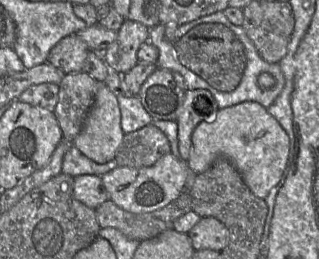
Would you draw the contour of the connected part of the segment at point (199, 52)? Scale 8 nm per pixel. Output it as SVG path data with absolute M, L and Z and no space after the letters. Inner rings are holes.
M202 23L173 42L178 61L221 92L232 92L241 82L247 56L234 32L220 23Z

